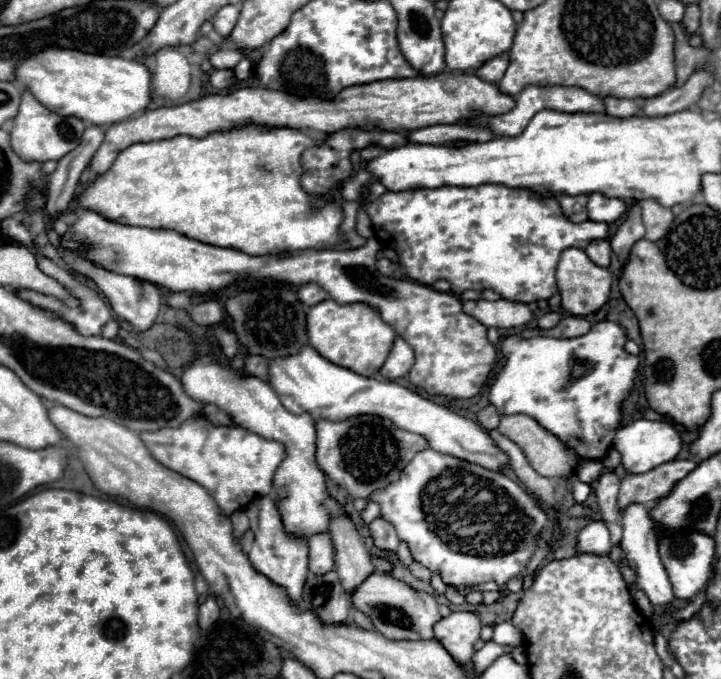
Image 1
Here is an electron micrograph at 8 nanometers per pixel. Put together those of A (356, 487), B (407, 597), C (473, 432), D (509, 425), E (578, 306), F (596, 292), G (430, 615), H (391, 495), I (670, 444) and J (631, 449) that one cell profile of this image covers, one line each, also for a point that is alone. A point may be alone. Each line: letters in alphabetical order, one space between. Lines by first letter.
A
B G
C
D
E F
H
I J

